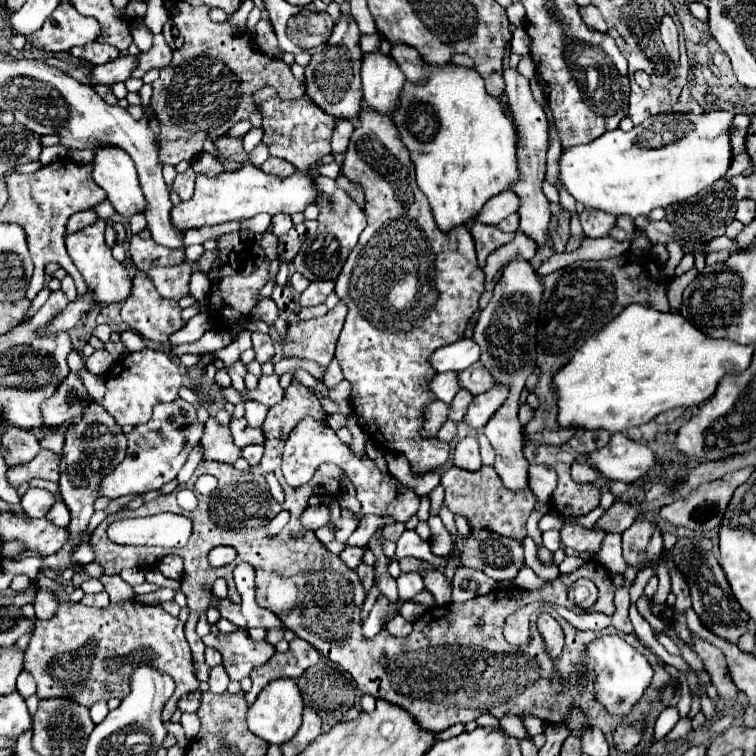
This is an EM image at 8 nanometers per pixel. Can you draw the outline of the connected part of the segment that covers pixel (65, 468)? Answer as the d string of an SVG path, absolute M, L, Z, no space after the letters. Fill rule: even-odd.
M90 402L88 406L84 406L82 410L82 418L74 420L68 430L66 430L66 442L62 448L62 462L60 462L60 496L66 504L66 508L70 510L70 526L68 526L68 542L54 554L42 560L42 564L50 566L58 576L64 568L72 566L74 568L74 576L72 576L72 586L80 588L84 580L90 580L92 576L82 572L82 564L74 564L72 562L72 554L74 550L82 544L82 534L86 532L88 520L94 514L94 486L98 486L98 482L108 474L110 464L118 464L122 462L124 454L126 454L126 436L122 432L122 428L114 422L114 418L96 402Z

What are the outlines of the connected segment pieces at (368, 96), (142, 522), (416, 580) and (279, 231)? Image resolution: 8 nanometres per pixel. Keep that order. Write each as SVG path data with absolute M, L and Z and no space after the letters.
M382 52L364 54L362 60L362 90L364 102L370 110L380 114L394 114L398 98L404 88L404 74L398 64Z
M158 514L150 518L118 520L108 528L116 544L132 546L184 546L190 538L190 520L180 514Z
M402 572L396 582L400 582L400 598L402 598L402 600L414 598L414 596L424 588L422 576L420 576L418 572L410 572L410 574L404 574L404 572Z
M288 214L272 216L272 232L274 232L276 236L286 234L290 228L292 228L292 220L290 220L290 216L288 216Z

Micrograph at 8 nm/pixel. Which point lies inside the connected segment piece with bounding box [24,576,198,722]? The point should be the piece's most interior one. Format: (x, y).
(88, 654)

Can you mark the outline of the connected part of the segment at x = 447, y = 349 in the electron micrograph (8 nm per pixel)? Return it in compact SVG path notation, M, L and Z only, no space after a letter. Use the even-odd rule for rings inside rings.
M462 338L450 346L442 346L440 350L436 350L428 362L436 372L448 372L448 370L460 372L478 362L478 354L480 354L478 344L474 340Z

